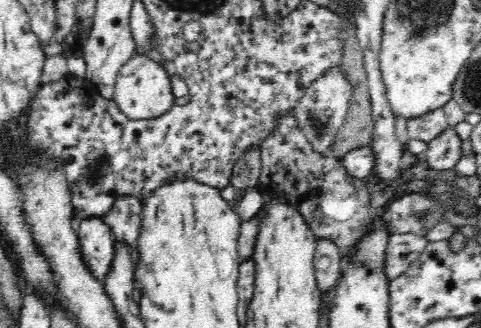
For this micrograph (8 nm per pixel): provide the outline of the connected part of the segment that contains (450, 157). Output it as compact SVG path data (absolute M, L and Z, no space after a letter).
M454 128L445 130L434 140L427 143L428 148L423 156L428 162L428 168L437 170L440 173L442 170L450 170L456 166L461 153L462 140L457 135Z

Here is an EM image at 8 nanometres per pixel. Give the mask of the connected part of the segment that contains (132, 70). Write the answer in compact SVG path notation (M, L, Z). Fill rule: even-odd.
M136 54L119 70L115 80L113 100L119 110L130 120L154 118L166 113L174 106L174 93L170 86L170 75L160 63L146 57L144 54Z

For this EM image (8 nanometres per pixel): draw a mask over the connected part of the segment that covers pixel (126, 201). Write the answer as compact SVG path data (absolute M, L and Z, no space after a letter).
M132 194L116 196L116 201L103 218L114 233L115 241L135 247L142 222L142 200Z

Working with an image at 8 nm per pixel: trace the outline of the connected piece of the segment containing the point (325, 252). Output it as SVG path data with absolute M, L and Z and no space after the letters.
M326 238L317 240L313 263L318 286L322 294L334 287L340 279L342 275L340 264L342 264L343 257L334 241Z

